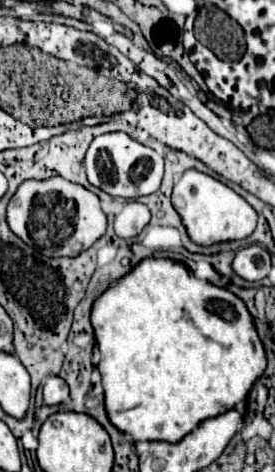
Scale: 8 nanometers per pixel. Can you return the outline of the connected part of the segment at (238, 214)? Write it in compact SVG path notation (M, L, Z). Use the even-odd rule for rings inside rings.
M188 169L172 191L172 205L180 213L188 235L198 245L212 245L220 241L236 241L248 237L256 229L256 211L254 207L240 197L234 189L224 185L222 181L198 171Z

